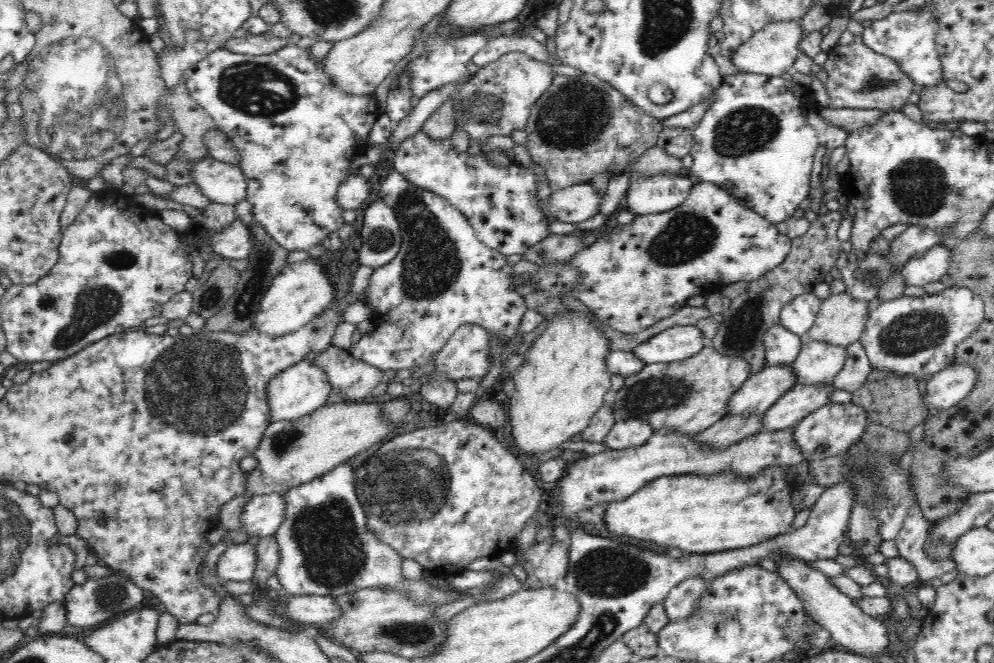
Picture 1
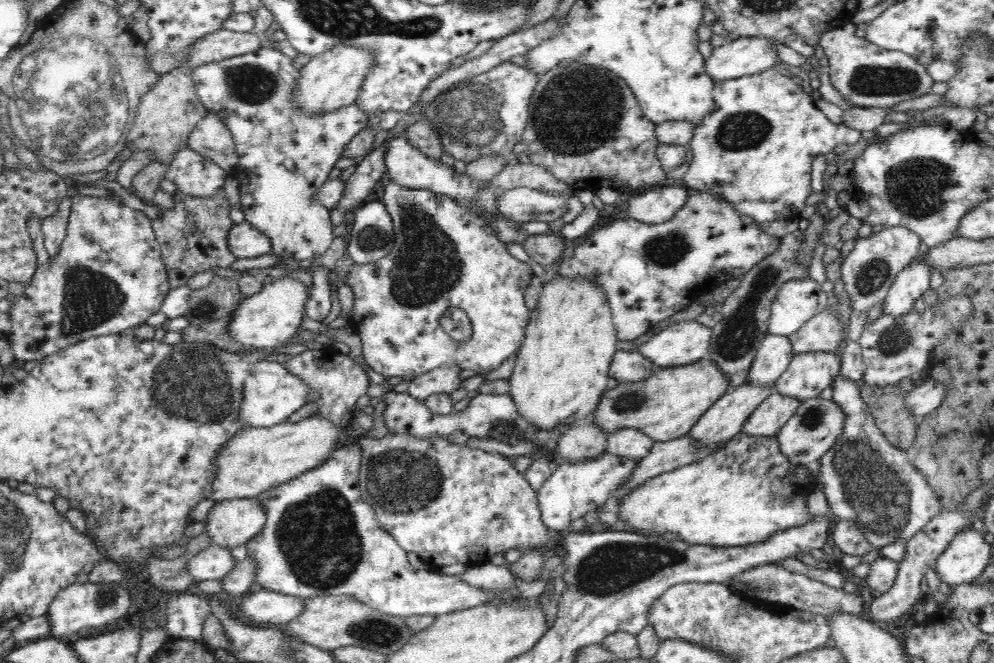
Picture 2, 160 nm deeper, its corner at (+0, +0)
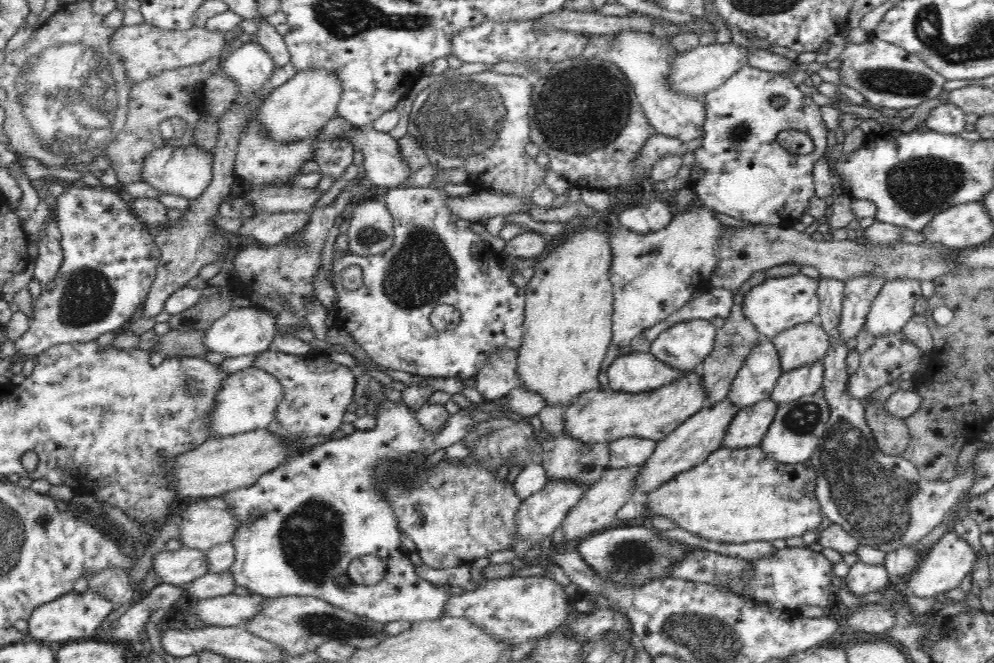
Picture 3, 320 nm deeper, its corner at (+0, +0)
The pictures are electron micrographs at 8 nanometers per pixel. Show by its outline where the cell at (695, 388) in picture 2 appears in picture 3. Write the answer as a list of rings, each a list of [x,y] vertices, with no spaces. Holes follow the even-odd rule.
[[[698,370],[686,371],[680,380],[646,394],[628,394],[607,388],[592,389],[581,392],[569,402],[562,434],[586,444],[610,443],[624,436],[649,438],[658,442],[704,407],[704,401],[705,392]]]

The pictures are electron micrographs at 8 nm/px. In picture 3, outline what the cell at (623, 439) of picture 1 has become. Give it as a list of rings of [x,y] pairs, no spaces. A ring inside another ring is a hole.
[[[624,436],[609,443],[610,466],[620,469],[644,464],[652,456],[656,446],[655,440],[636,436]]]

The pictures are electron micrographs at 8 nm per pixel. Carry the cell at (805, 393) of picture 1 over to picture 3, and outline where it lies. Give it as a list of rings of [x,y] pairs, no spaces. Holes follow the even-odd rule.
[[[772,399],[738,409],[736,416],[726,428],[721,446],[724,448],[746,448],[759,446],[768,427],[773,423],[778,404]]]

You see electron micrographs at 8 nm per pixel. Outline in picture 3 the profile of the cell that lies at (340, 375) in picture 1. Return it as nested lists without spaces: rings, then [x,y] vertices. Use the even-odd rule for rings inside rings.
[[[265,350],[254,360],[254,367],[276,377],[283,386],[283,397],[278,403],[275,419],[284,433],[291,436],[326,436],[338,430],[342,417],[353,402],[356,376],[338,362],[330,361],[325,352],[310,352],[304,356]]]

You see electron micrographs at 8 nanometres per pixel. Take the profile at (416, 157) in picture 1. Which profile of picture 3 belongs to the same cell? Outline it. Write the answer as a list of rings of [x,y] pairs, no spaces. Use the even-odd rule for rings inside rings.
[[[371,126],[354,127],[346,131],[342,139],[348,139],[354,151],[364,155],[365,178],[381,190],[398,187],[412,173],[402,159],[398,141],[388,133],[378,132]]]

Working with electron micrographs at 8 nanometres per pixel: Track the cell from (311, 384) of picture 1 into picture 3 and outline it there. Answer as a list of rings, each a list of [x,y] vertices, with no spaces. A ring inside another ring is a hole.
[[[254,366],[229,374],[215,394],[215,403],[209,414],[211,438],[232,436],[266,428],[275,419],[278,403],[283,397],[283,386],[265,370]]]

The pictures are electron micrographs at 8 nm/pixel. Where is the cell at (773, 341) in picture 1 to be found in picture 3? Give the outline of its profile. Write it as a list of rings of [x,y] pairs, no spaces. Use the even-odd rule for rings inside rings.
[[[766,339],[752,349],[740,367],[727,399],[740,409],[766,400],[782,373],[778,350]]]

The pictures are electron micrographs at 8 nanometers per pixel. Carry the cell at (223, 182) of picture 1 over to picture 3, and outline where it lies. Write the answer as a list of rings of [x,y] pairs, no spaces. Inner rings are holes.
[[[187,145],[184,147],[162,146],[154,152],[148,153],[144,158],[144,164],[141,165],[141,180],[149,184],[152,188],[159,190],[162,195],[175,194],[184,196],[187,199],[198,198],[205,190],[213,179],[213,154],[208,154],[202,149],[194,145]]]

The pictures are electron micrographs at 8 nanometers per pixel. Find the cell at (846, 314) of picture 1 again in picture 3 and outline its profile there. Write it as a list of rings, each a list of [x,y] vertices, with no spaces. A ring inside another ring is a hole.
[[[818,320],[802,323],[768,338],[780,355],[781,371],[823,361],[829,349],[829,334]]]

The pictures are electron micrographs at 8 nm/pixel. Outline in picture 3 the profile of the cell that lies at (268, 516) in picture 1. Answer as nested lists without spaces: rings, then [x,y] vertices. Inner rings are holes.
[[[207,497],[200,502],[189,505],[182,513],[178,514],[178,526],[180,528],[180,537],[177,538],[183,544],[183,548],[197,548],[200,551],[208,551],[213,546],[231,542],[239,527],[239,518],[231,513],[229,504],[222,500],[222,497]]]

